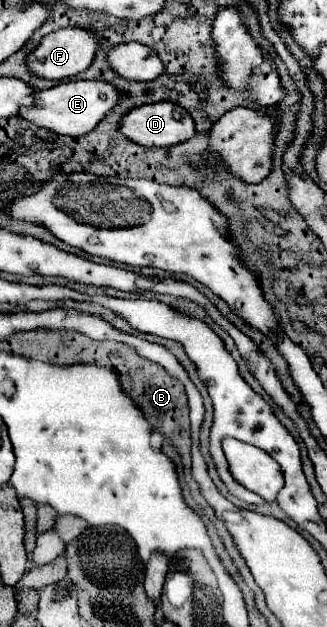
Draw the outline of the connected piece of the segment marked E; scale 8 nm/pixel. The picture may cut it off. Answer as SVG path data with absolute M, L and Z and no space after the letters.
M72 80L62 82L50 90L36 92L32 106L20 106L18 116L26 122L36 124L38 128L46 128L60 136L82 136L96 128L96 124L106 116L106 112L116 106L120 94L114 86L100 80Z

